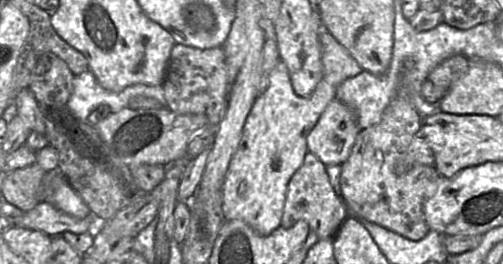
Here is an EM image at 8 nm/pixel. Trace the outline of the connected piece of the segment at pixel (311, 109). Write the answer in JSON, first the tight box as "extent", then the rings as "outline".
{"extent":[222,23,363,235],"outline":[[[323,23],[319,29],[322,51],[323,76],[315,90],[308,96],[295,93],[289,71],[280,61],[268,75],[268,87],[256,98],[246,119],[243,135],[234,154],[222,186],[223,212],[226,220],[240,220],[261,235],[269,235],[281,226],[288,184],[294,173],[302,166],[306,154],[307,137],[315,127],[328,104],[336,98],[339,85],[348,78],[361,73],[363,69],[344,46],[328,32]]]}

